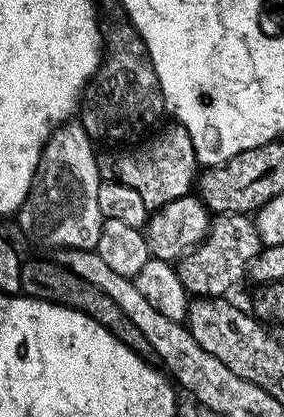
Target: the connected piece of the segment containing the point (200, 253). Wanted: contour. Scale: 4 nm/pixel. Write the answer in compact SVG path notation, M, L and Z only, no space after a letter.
M218 214L211 219L208 234L178 263L180 279L189 295L197 298L219 298L249 273L252 261L259 256L262 243L255 221L247 214Z

